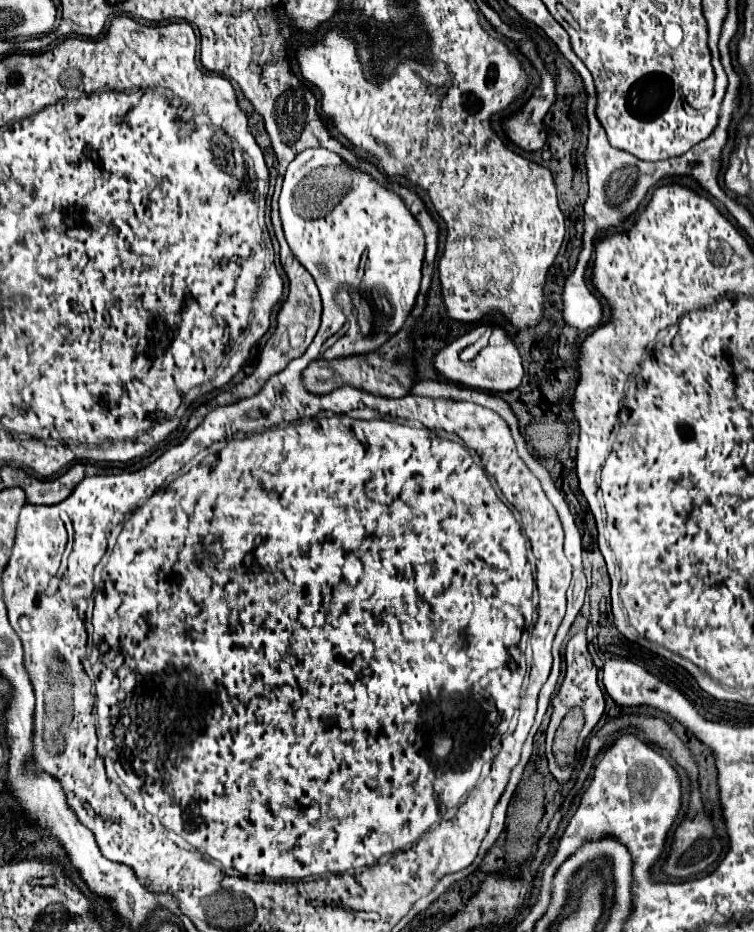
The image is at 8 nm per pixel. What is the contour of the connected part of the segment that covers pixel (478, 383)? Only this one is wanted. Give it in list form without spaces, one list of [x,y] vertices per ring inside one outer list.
[[[478,325],[466,335],[452,341],[448,347],[444,347],[434,357],[434,369],[444,375],[448,381],[454,381],[464,387],[492,391],[492,393],[504,393],[512,391],[522,381],[522,359],[516,349],[514,339],[506,333],[500,325]]]

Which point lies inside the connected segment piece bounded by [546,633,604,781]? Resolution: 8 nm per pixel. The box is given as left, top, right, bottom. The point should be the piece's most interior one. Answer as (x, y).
(580, 689)

